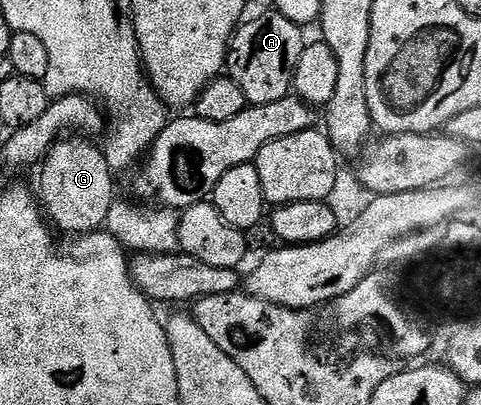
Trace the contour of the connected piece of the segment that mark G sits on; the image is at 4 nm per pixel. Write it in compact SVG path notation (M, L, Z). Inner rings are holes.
M88 138L61 139L52 145L39 169L38 203L47 223L57 233L69 232L72 238L103 229L114 203L113 170L106 162L103 151L97 145L95 148L92 143Z

